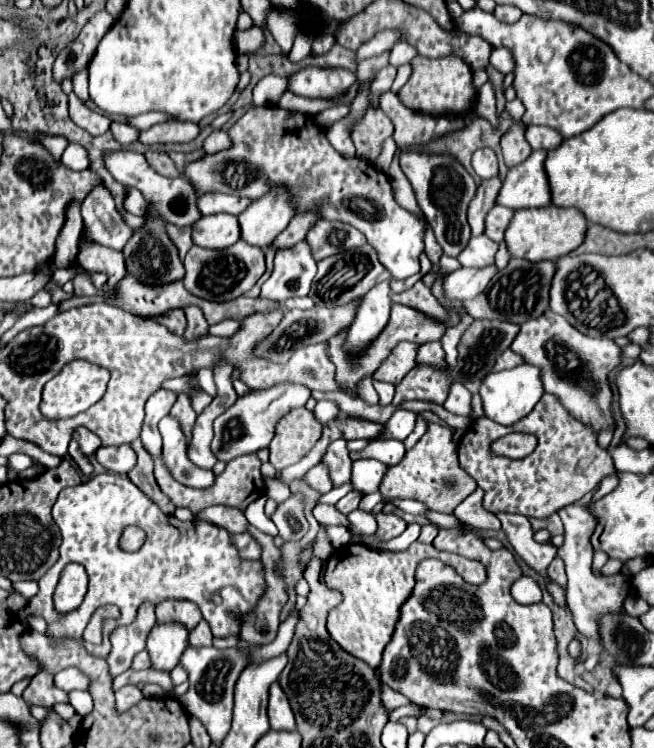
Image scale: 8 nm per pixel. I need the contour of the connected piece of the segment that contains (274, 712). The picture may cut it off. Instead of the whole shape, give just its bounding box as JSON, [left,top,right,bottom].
[268,683,296,731]

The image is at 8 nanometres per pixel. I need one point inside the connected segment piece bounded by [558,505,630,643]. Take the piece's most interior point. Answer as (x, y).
(588, 597)

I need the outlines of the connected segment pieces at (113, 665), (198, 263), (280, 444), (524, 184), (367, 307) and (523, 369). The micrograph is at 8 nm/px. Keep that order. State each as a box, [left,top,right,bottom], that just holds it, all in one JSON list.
[[106,605,156,677],[184,241,264,301],[270,407,322,471],[498,151,552,209],[348,281,390,355],[480,365,544,425]]

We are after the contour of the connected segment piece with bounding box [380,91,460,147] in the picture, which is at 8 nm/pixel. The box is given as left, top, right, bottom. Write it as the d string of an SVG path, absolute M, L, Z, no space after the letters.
M386 91L380 95L380 109L394 123L392 137L398 143L398 147L410 147L416 143L422 145L448 131L460 129L460 127L454 127L454 121L450 117L426 115L426 113L404 107L402 101L398 99L398 95L392 91Z

